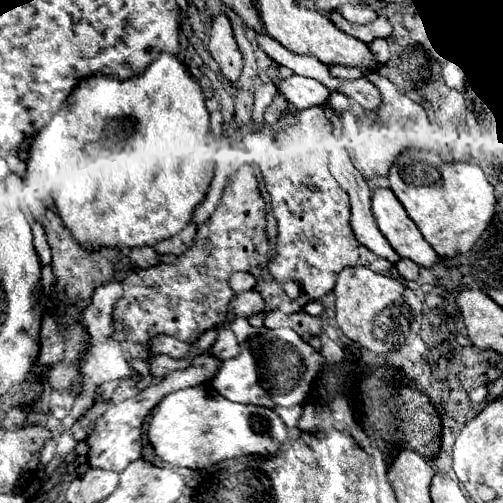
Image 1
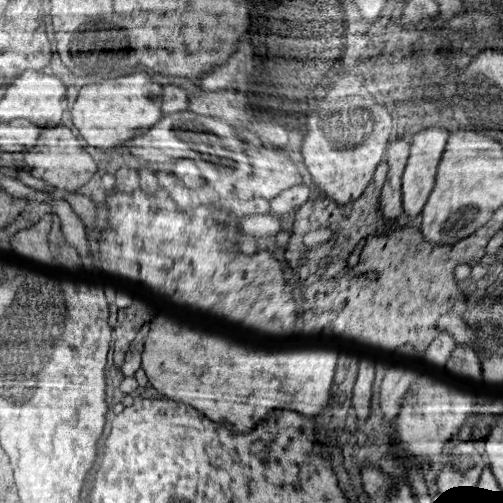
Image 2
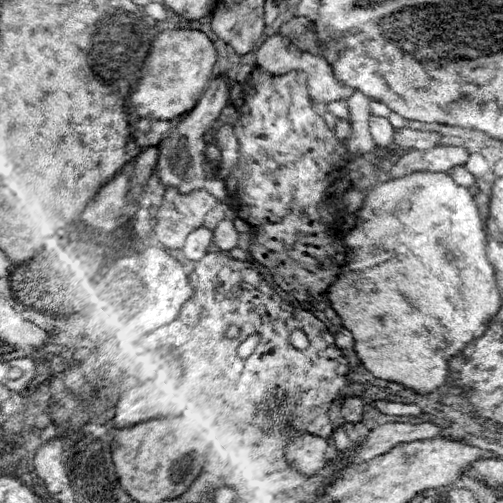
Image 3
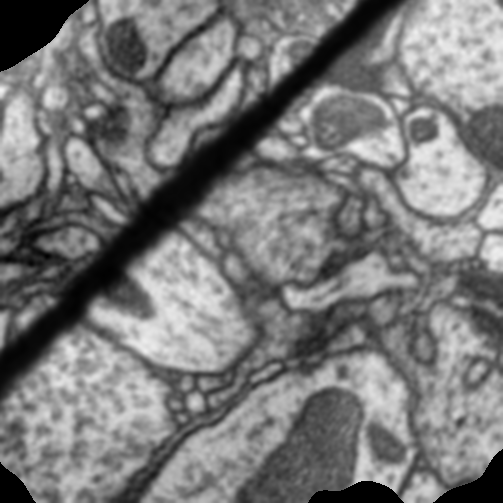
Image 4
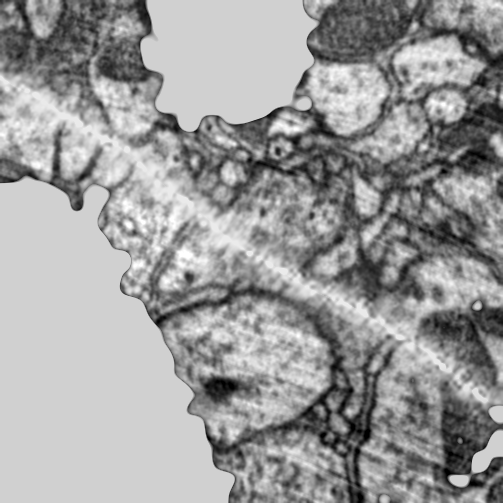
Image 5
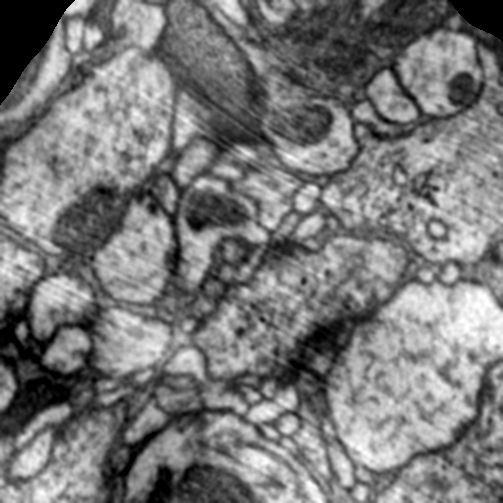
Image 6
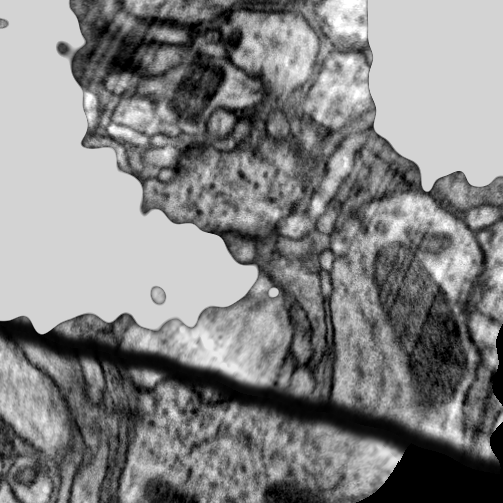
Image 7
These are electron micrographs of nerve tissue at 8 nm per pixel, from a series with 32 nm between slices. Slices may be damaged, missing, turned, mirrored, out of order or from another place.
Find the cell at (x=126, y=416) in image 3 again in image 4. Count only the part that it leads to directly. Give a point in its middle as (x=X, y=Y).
(x=201, y=63)

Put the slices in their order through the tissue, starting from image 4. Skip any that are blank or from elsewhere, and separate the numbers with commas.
4, 1, 5, 7, 2, 6, 3

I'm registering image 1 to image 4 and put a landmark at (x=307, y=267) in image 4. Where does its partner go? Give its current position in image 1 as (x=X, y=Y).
(x=129, y=308)

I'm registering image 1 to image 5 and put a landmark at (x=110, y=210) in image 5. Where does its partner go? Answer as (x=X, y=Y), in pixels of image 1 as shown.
(x=336, y=189)

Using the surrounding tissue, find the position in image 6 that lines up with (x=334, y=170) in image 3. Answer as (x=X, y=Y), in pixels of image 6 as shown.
(x=294, y=362)

